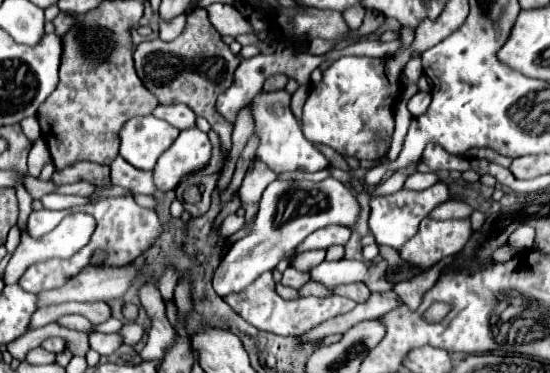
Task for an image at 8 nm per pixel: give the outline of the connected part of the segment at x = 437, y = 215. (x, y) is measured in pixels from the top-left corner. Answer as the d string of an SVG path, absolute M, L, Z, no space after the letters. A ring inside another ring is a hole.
M447 201L447 203L441 203L437 205L429 217L431 219L461 219L461 217L469 217L471 215L471 207L465 205L465 203L459 203L459 201Z

